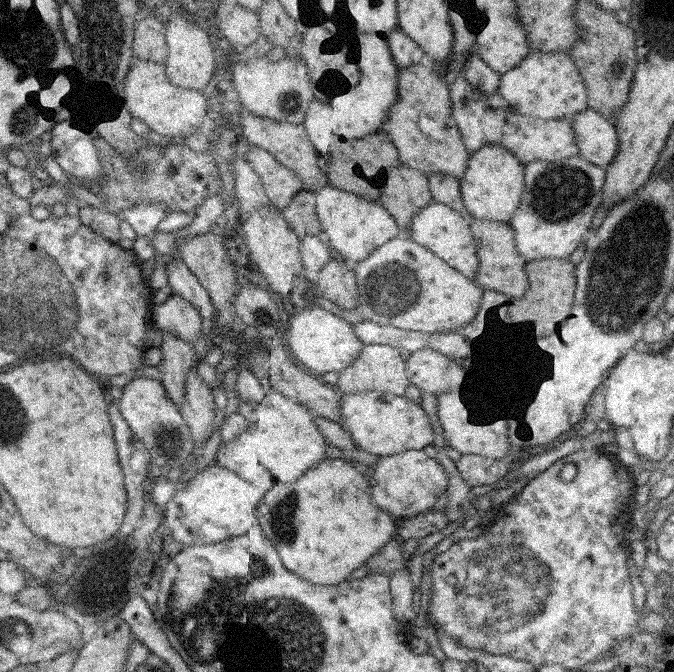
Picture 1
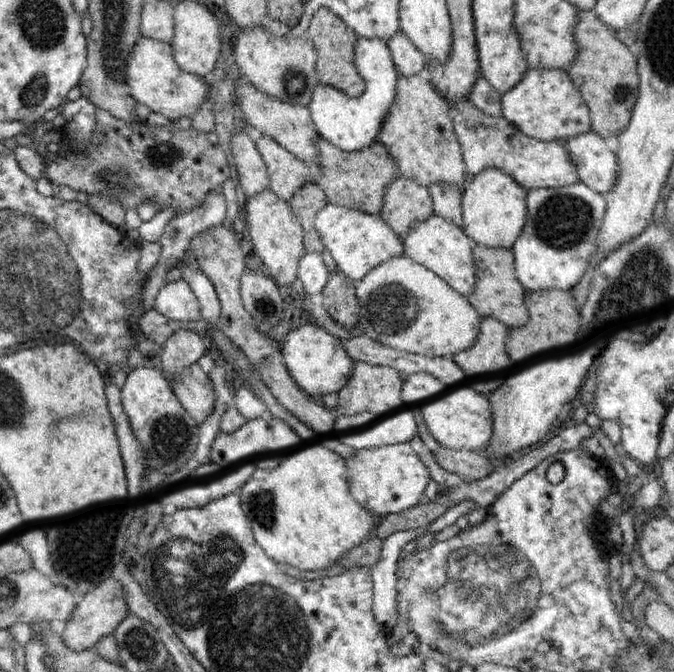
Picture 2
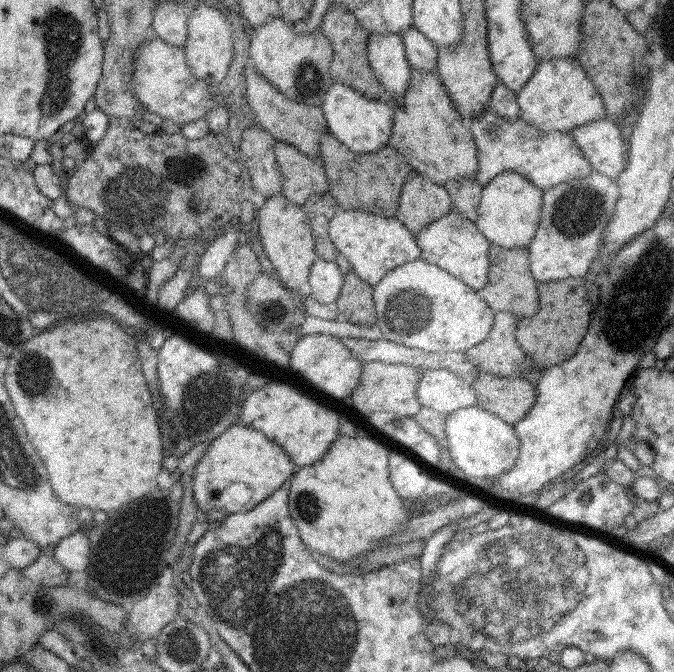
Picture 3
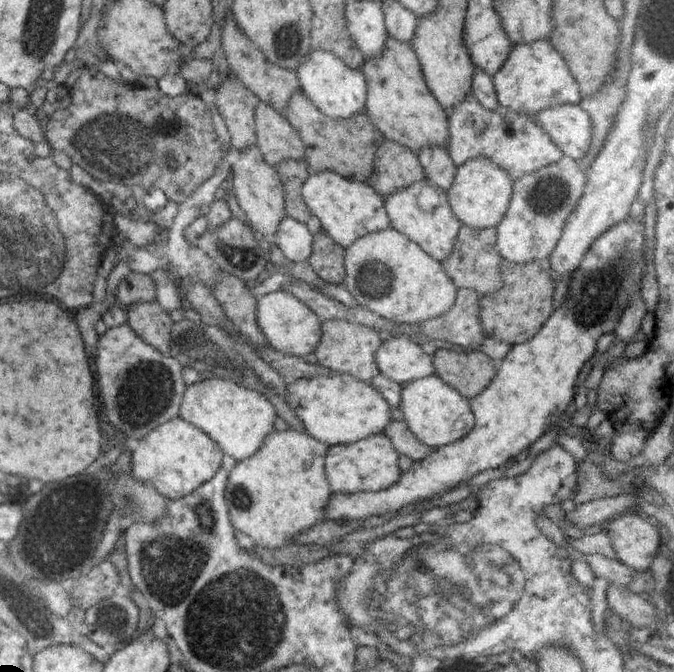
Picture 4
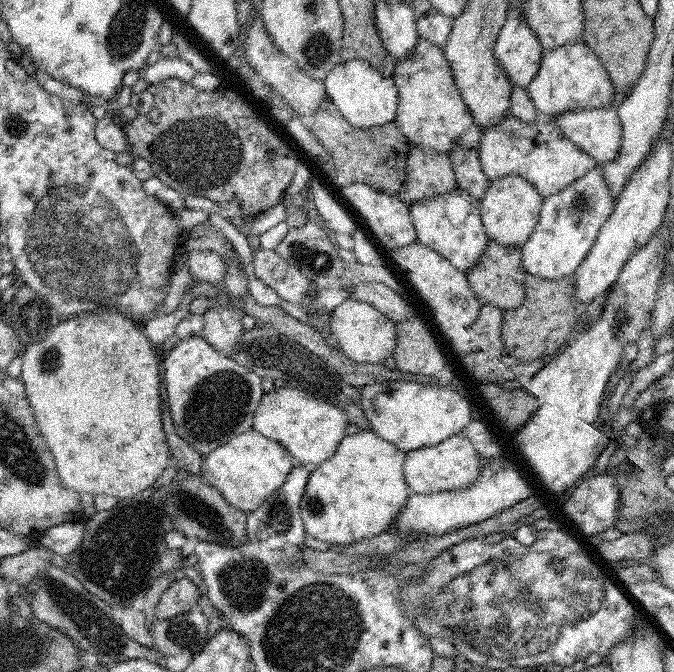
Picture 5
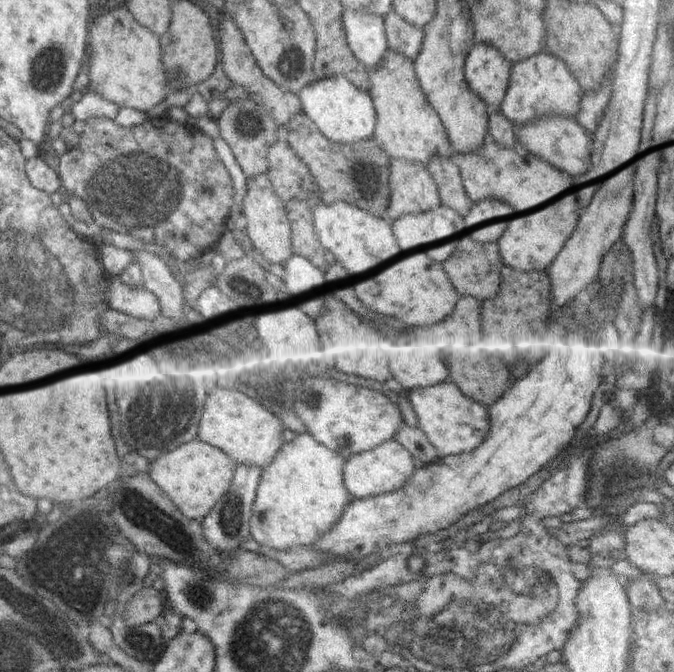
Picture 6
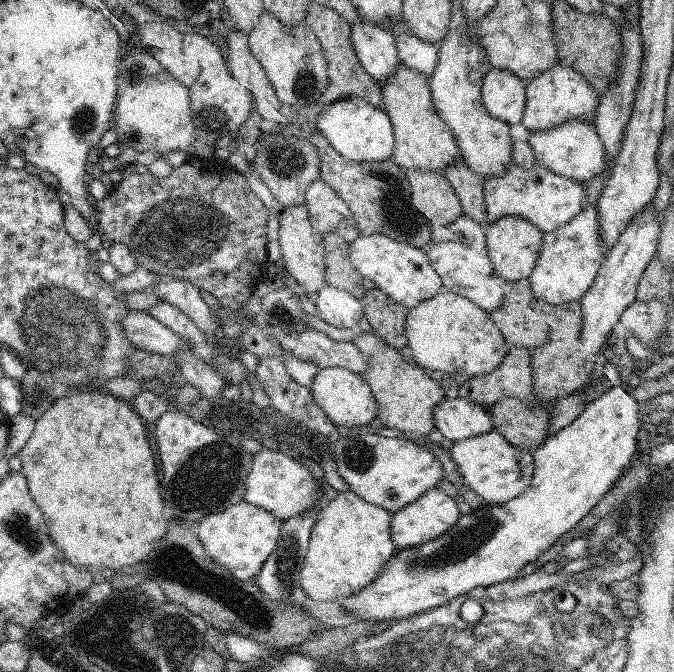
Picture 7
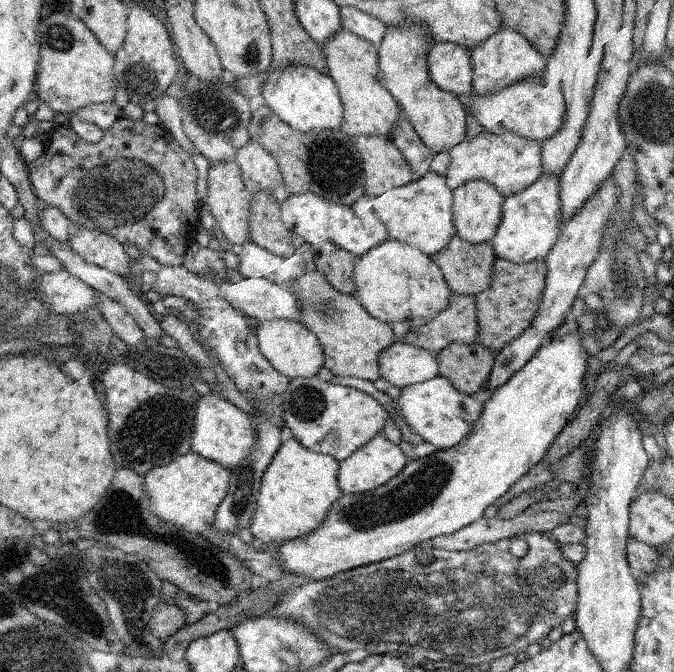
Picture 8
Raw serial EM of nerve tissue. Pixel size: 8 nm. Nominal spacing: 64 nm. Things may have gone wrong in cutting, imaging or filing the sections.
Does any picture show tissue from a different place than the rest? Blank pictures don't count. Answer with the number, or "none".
none

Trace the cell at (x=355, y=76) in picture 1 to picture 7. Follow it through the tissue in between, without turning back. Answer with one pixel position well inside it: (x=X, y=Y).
(x=347, y=78)

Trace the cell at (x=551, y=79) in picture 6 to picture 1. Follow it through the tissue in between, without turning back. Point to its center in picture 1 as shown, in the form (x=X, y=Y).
(x=546, y=86)

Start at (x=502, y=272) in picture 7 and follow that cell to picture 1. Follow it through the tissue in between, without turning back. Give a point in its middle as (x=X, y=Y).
(x=494, y=183)

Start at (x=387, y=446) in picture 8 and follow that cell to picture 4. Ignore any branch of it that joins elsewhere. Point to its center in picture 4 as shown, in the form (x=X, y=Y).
(x=373, y=464)

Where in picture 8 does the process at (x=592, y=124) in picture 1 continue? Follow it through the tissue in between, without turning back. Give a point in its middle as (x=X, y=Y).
(x=533, y=107)

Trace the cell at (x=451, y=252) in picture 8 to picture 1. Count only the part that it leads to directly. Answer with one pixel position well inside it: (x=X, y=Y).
(x=501, y=269)

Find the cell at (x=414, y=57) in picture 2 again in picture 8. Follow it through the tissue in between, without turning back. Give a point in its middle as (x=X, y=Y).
(x=368, y=27)

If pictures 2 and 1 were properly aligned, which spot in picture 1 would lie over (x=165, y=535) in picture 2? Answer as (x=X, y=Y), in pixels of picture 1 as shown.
(x=180, y=574)

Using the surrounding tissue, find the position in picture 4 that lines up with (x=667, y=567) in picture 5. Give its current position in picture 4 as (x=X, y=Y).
(x=615, y=538)

